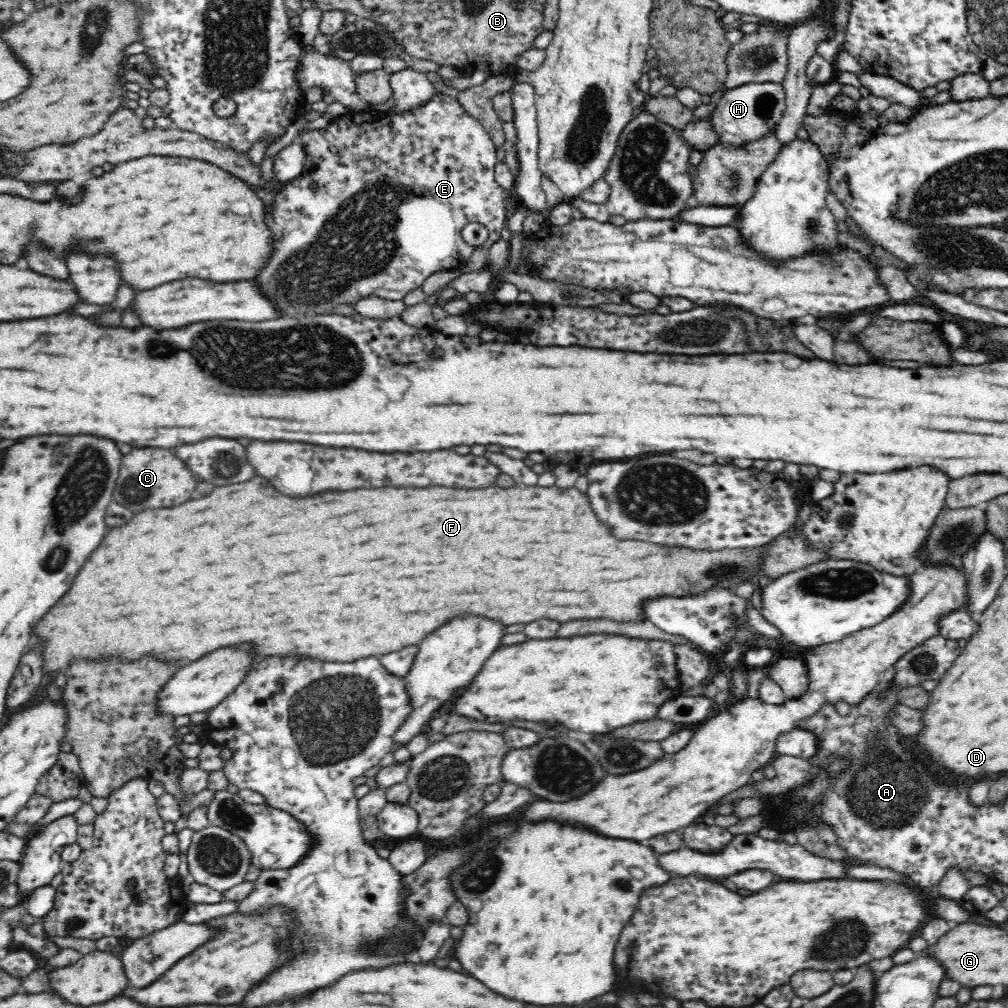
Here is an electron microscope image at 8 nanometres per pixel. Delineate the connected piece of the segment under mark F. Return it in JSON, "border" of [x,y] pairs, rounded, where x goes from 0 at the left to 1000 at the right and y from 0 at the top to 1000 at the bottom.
{"border":[[[252,472],[246,478],[238,480],[228,480],[228,482],[218,482],[212,484],[206,492],[196,494],[196,496],[187,496],[185,500],[179,500],[175,504],[155,504],[155,506],[143,506],[135,510],[129,518],[115,522],[107,528],[107,532],[101,536],[99,544],[95,544],[83,563],[79,563],[71,583],[67,585],[67,591],[56,599],[42,615],[38,615],[30,631],[34,638],[46,637],[42,639],[42,667],[44,671],[50,667],[62,667],[69,661],[71,655],[75,653],[87,653],[87,655],[139,655],[141,651],[155,651],[157,655],[173,655],[171,659],[181,661],[189,658],[190,655],[200,653],[206,647],[212,647],[214,643],[224,643],[224,641],[236,641],[248,637],[252,641],[252,647],[256,651],[310,651],[313,655],[333,655],[333,657],[345,657],[345,655],[357,655],[361,651],[377,651],[391,647],[401,641],[415,639],[423,629],[431,627],[435,621],[444,617],[448,611],[458,611],[458,609],[474,609],[474,611],[484,611],[490,613],[502,621],[506,619],[524,619],[536,613],[546,613],[554,617],[563,617],[563,615],[575,615],[575,613],[603,613],[603,615],[637,616],[637,597],[643,593],[651,591],[687,591],[702,586],[705,582],[716,582],[723,584],[730,583],[735,577],[744,576],[746,571],[750,571],[752,566],[752,556],[757,549],[760,549],[760,557],[754,566],[754,572],[763,571],[766,574],[773,573],[781,569],[798,563],[802,560],[821,556],[820,550],[807,548],[801,544],[799,535],[794,530],[786,536],[782,536],[778,530],[772,531],[766,540],[758,544],[732,544],[732,546],[716,546],[716,548],[697,548],[696,546],[683,546],[683,544],[659,544],[651,542],[645,538],[635,538],[635,536],[611,536],[605,526],[593,518],[589,512],[585,498],[581,490],[575,490],[571,484],[565,486],[556,486],[552,482],[548,484],[536,484],[536,482],[524,482],[524,484],[480,484],[480,486],[452,486],[452,484],[440,484],[440,482],[429,482],[429,484],[357,484],[349,488],[323,488],[317,492],[306,492],[306,496],[300,494],[288,494],[280,492],[276,486],[272,486],[266,478],[262,478],[258,472]]]}

